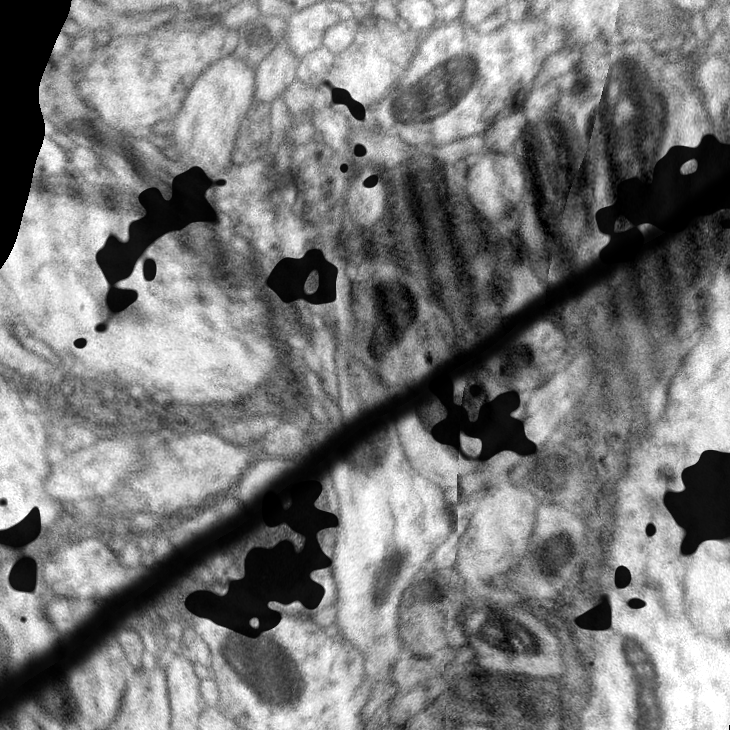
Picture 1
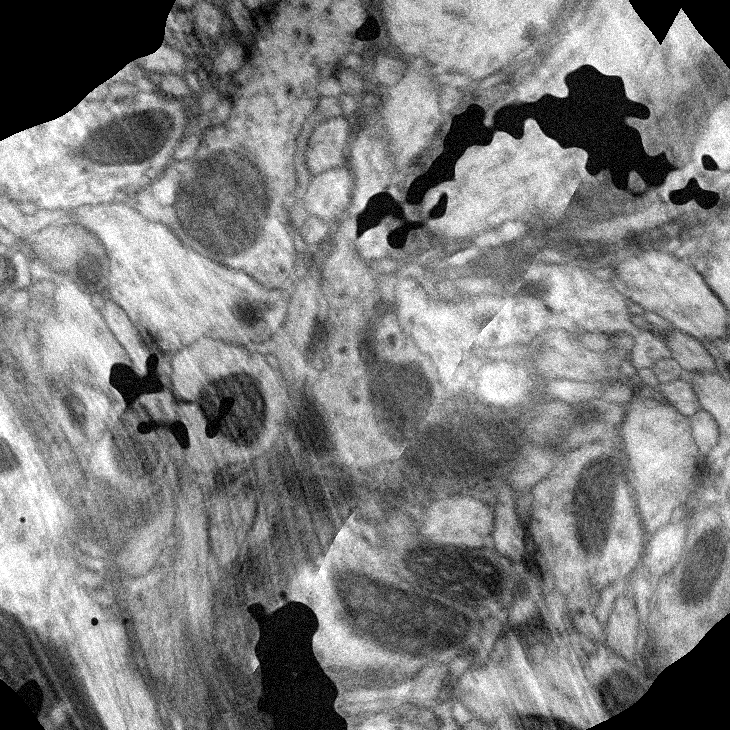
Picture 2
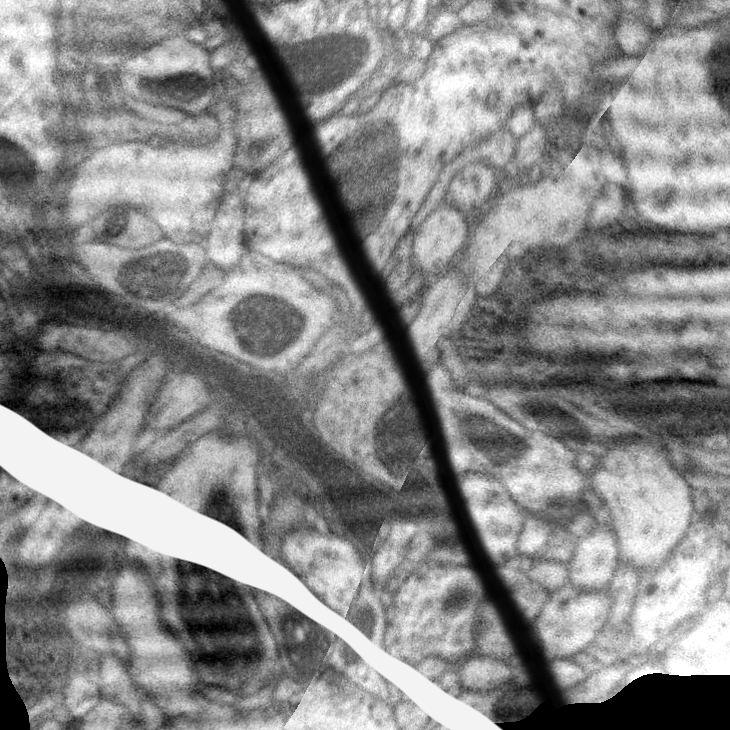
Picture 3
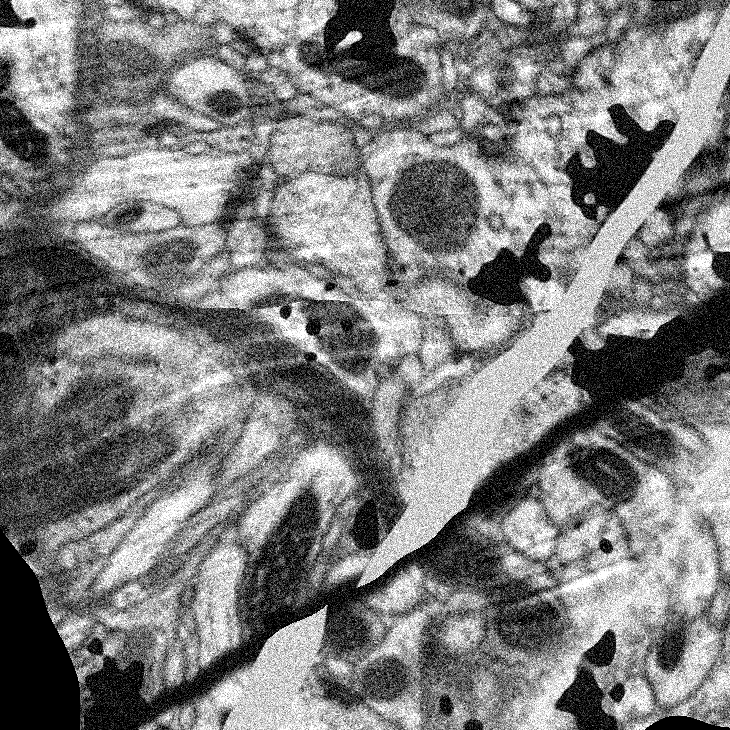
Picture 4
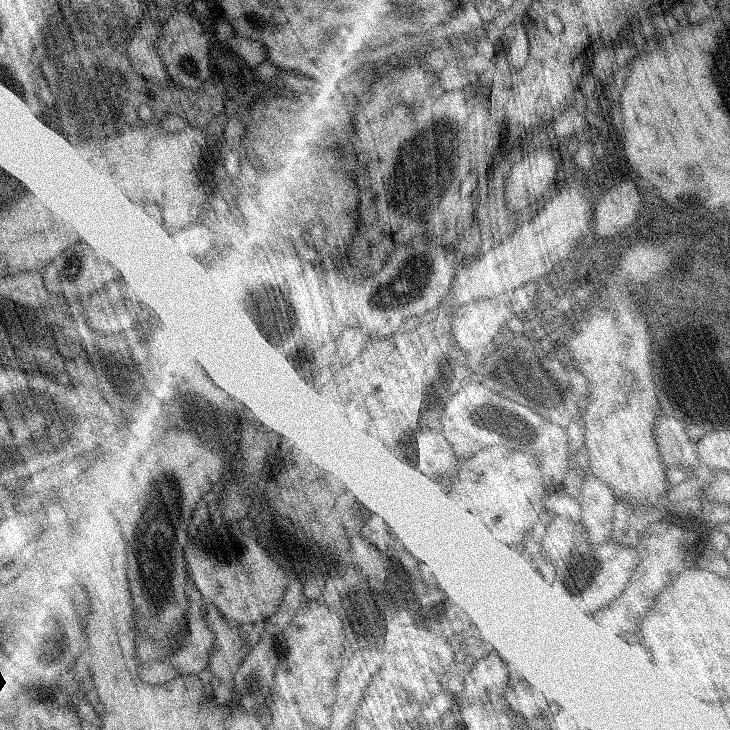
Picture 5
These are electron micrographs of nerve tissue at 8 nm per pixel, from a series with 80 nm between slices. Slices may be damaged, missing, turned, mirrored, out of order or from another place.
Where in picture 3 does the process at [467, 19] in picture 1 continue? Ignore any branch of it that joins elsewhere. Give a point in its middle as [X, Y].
[412, 720]

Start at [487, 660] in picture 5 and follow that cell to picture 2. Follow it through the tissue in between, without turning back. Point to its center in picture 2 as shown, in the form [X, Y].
[705, 433]

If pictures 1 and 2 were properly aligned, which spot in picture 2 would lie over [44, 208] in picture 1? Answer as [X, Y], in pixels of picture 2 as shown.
[678, 105]

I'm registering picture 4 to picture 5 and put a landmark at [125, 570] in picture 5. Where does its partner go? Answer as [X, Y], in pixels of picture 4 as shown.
[242, 583]

